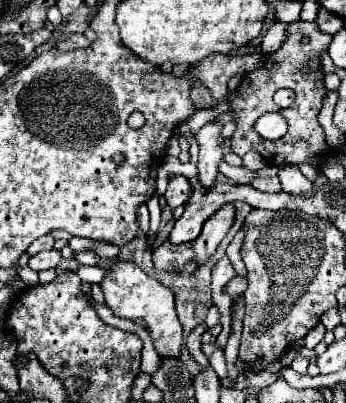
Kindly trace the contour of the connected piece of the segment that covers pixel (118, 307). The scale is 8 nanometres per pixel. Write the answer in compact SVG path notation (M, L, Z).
M118 262L104 278L100 284L108 308L118 316L118 318L128 318L128 320L142 320L152 336L154 348L160 356L168 358L178 358L180 356L180 346L182 346L182 326L176 316L174 308L174 294L170 288L160 284L158 280L146 276L138 266L132 262Z

